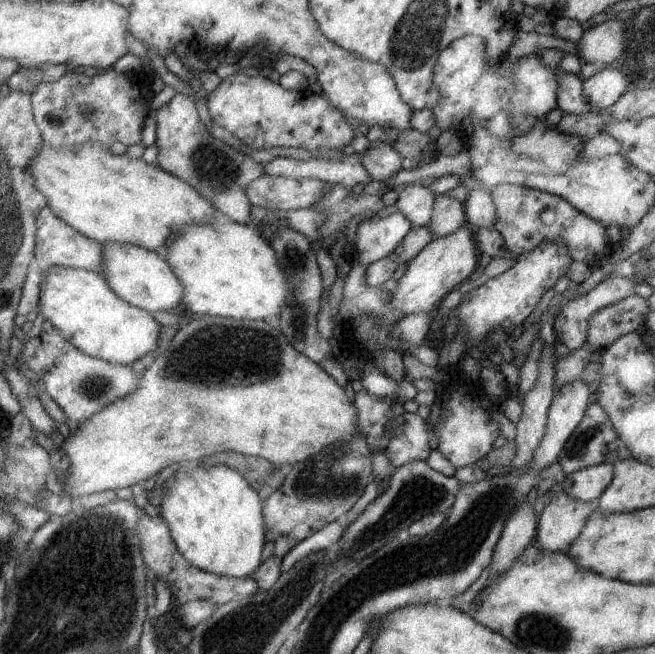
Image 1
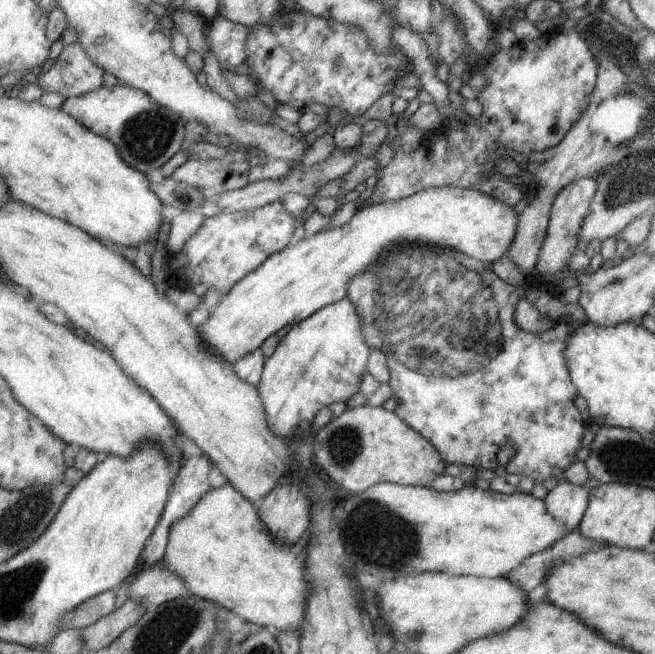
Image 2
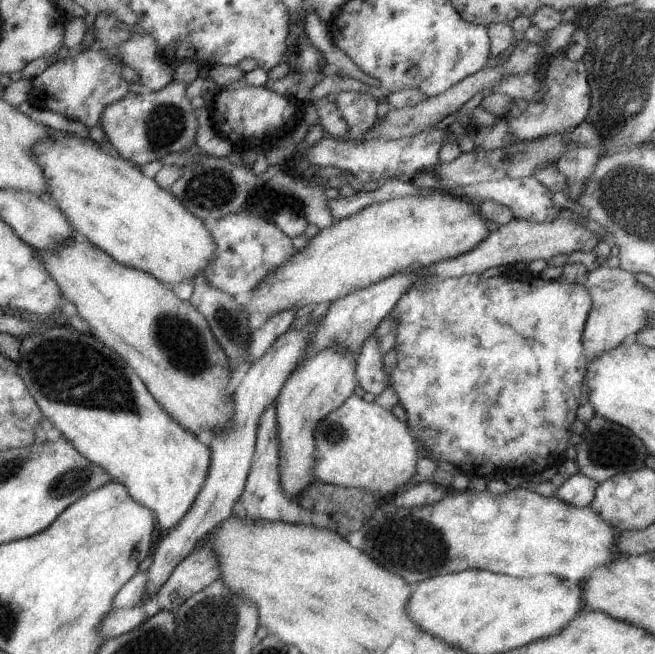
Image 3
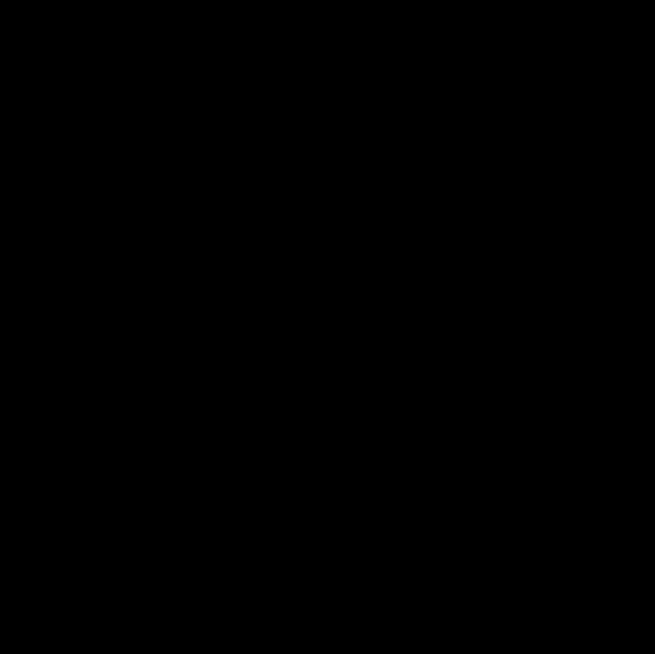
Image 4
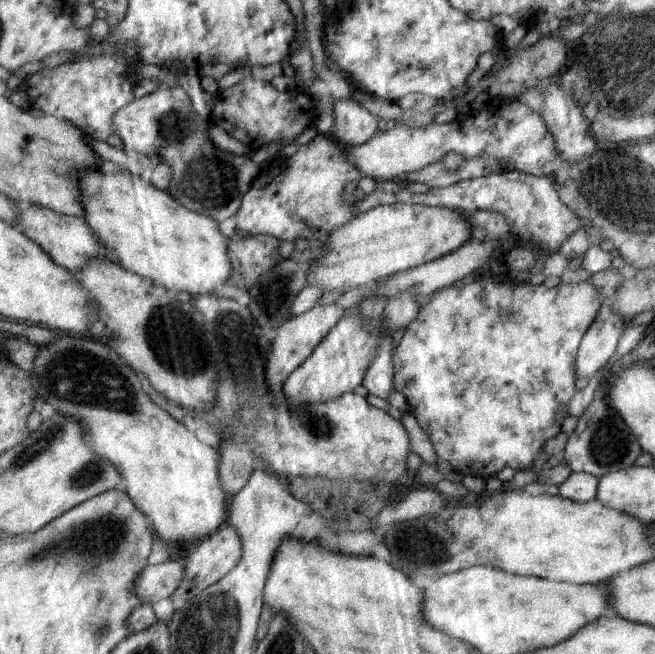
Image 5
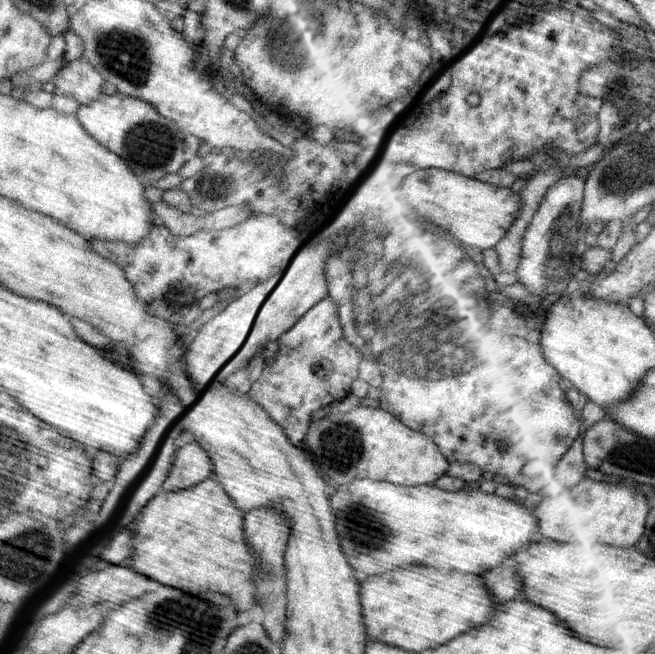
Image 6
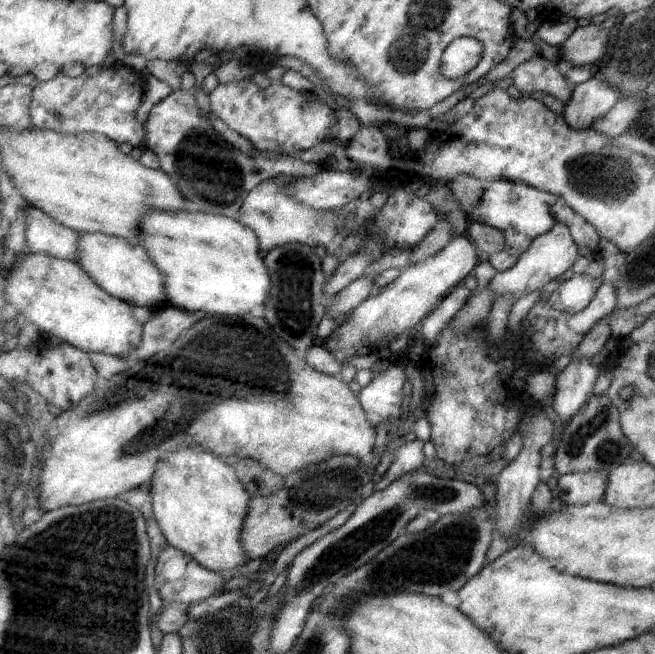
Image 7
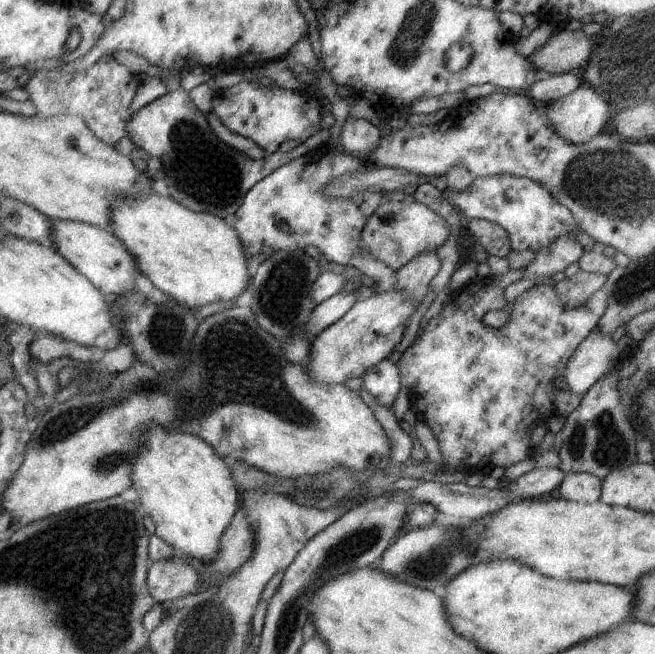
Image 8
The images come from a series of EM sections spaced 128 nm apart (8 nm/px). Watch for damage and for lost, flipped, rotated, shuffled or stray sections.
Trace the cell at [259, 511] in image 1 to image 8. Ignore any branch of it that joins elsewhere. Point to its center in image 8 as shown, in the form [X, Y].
[192, 495]

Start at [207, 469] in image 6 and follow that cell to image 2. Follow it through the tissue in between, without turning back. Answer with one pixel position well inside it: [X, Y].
[193, 484]

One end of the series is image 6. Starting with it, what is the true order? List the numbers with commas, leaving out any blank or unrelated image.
6, 2, 3, 5, 8, 7, 1

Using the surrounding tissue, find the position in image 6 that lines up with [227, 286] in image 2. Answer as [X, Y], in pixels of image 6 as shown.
[236, 296]

